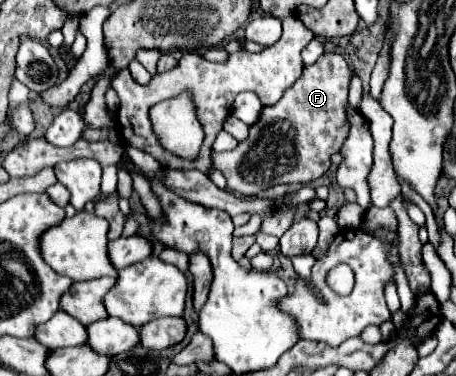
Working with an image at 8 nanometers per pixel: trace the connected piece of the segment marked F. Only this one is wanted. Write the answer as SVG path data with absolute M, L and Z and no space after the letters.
M323 53L313 65L303 67L303 75L295 81L295 85L285 91L279 103L263 109L261 119L249 129L249 137L239 143L237 149L227 153L213 153L213 163L219 171L223 171L227 187L241 195L257 195L259 191L279 183L309 183L323 177L331 167L331 155L341 151L349 135L347 91L351 77L351 67L337 53Z

